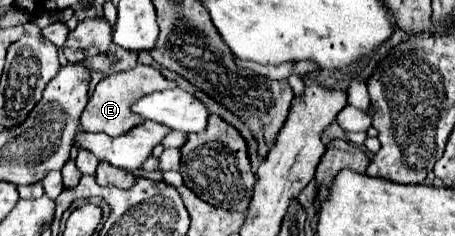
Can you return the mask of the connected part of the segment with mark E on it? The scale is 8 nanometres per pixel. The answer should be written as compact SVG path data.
M139 64L133 70L111 74L105 80L101 80L97 84L95 92L91 94L87 106L81 114L81 128L87 132L105 132L109 136L121 136L123 132L129 132L131 128L135 128L135 124L143 122L141 116L135 116L135 112L131 112L131 104L135 104L135 100L139 100L139 96L147 96L157 90L169 90L175 86L177 84L173 80L167 80L155 66Z

